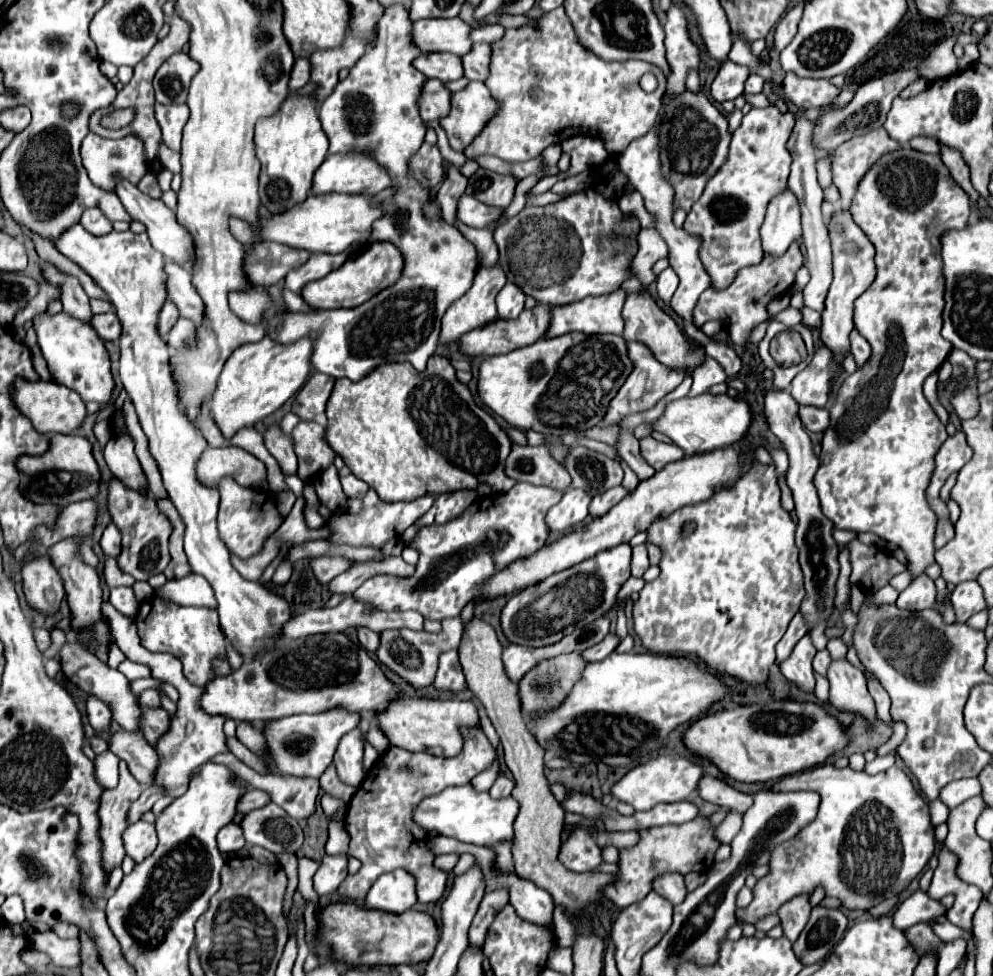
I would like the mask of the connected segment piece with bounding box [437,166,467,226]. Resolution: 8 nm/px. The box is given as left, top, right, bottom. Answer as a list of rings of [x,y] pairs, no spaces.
[[[451,166],[447,170],[445,182],[437,192],[437,202],[443,212],[443,220],[451,226],[457,226],[457,204],[459,204],[459,198],[465,194],[465,188],[467,188],[467,178],[459,174],[455,166]]]

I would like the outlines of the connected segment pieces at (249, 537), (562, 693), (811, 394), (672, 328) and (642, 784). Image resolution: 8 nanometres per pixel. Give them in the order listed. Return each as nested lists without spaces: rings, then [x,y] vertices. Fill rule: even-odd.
[[[223,478],[223,482],[219,482],[219,494],[221,504],[217,516],[217,530],[221,540],[225,542],[229,552],[239,558],[249,558],[257,554],[265,538],[271,536],[281,526],[281,516],[275,508],[275,496],[267,492],[251,492],[251,488],[237,486],[233,478]]]
[[[575,650],[575,652],[559,654],[557,658],[545,658],[535,668],[531,668],[519,680],[519,698],[521,698],[523,716],[529,720],[529,718],[543,716],[543,714],[549,714],[549,712],[557,710],[565,702],[565,698],[569,696],[575,682],[581,680],[581,672],[585,670],[587,664],[589,662],[585,658],[581,658],[581,652]]]
[[[819,348],[811,364],[791,382],[791,394],[799,404],[825,408],[829,402],[829,382],[833,378],[833,354]]]
[[[649,290],[627,294],[625,308],[623,308],[623,318],[625,318],[623,336],[627,340],[639,340],[639,342],[647,344],[653,350],[653,354],[657,354],[657,360],[663,362],[665,366],[669,366],[669,368],[687,368],[687,374],[691,374],[693,368],[703,362],[703,350],[691,350],[687,338],[681,334],[675,320],[659,308],[657,300],[651,296]]]
[[[667,754],[667,756],[657,756],[645,764],[639,764],[637,768],[629,770],[623,776],[623,780],[619,780],[611,788],[611,794],[621,802],[631,804],[635,810],[651,810],[655,804],[661,804],[661,802],[689,800],[691,794],[697,792],[699,780],[703,776],[705,776],[705,770],[699,762],[691,762],[687,756]]]

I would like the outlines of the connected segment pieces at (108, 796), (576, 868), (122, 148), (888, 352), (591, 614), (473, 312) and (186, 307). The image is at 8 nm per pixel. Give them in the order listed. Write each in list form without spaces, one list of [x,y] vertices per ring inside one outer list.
[[[121,760],[119,762],[119,784],[101,794],[101,806],[99,806],[99,820],[101,820],[99,834],[105,846],[107,874],[113,866],[119,866],[125,856],[121,834],[127,828],[127,810],[139,798],[139,794],[141,794],[141,784],[129,772],[127,762]]]
[[[577,826],[569,830],[557,858],[573,872],[589,872],[601,864],[601,848],[589,830]]]
[[[87,134],[81,144],[81,158],[91,182],[105,190],[115,188],[115,172],[119,172],[131,184],[137,184],[147,174],[147,166],[143,160],[143,146],[141,140],[137,140],[137,136],[127,136],[123,140],[109,140],[97,134]]]
[[[907,144],[881,158],[861,186],[851,204],[855,224],[875,246],[877,276],[871,286],[855,300],[855,328],[873,348],[873,356],[855,374],[847,376],[837,398],[831,402],[831,426],[823,434],[821,464],[815,474],[823,514],[841,530],[873,532],[879,538],[897,544],[907,558],[907,570],[913,578],[925,574],[935,564],[935,526],[937,514],[927,500],[927,486],[933,472],[933,458],[947,440],[947,430],[935,410],[923,396],[923,382],[941,368],[953,350],[953,344],[941,336],[943,328],[943,292],[945,278],[941,266],[941,236],[947,230],[963,230],[969,224],[971,202],[963,188],[951,180],[949,170],[935,154],[923,154]]]
[[[619,544],[601,554],[583,560],[567,570],[517,592],[501,612],[501,628],[509,642],[521,646],[551,646],[575,628],[585,628],[605,616],[615,604],[617,592],[631,576],[631,546]]]
[[[499,266],[495,268],[479,268],[477,270],[477,276],[473,280],[473,286],[457,300],[449,306],[449,310],[445,312],[443,316],[443,326],[441,326],[441,338],[439,342],[445,346],[445,344],[453,344],[453,342],[459,342],[463,334],[475,330],[475,328],[481,328],[481,326],[487,326],[491,324],[493,320],[497,320],[497,306],[495,306],[495,296],[499,294],[499,290],[505,286],[505,274]]]
[[[167,262],[165,274],[167,274],[167,298],[177,306],[181,316],[199,324],[203,318],[203,302],[197,290],[193,290],[189,270],[177,262]]]

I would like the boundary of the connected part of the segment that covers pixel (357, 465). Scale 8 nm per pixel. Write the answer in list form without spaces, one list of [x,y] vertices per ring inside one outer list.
[[[433,354],[423,372],[415,370],[409,362],[397,362],[381,364],[357,382],[337,380],[325,414],[325,440],[331,450],[343,458],[351,474],[365,480],[387,502],[413,500],[427,492],[443,494],[477,488],[483,482],[487,482],[495,494],[503,494],[517,484],[501,470],[509,456],[511,440],[495,418],[485,408],[477,406],[469,388],[457,380],[451,362],[441,354]]]

